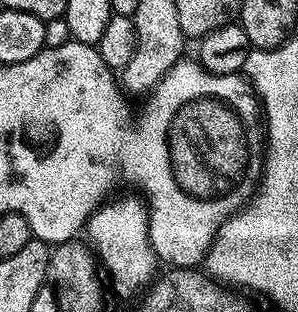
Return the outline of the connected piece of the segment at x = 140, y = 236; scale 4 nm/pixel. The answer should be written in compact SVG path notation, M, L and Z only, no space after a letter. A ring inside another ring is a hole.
M132 197L110 204L103 204L102 208L90 216L88 222L89 244L96 248L105 270L107 267L111 279L116 284L149 286L155 276L156 258L154 248L150 246L150 219L147 210L141 200L136 201Z

